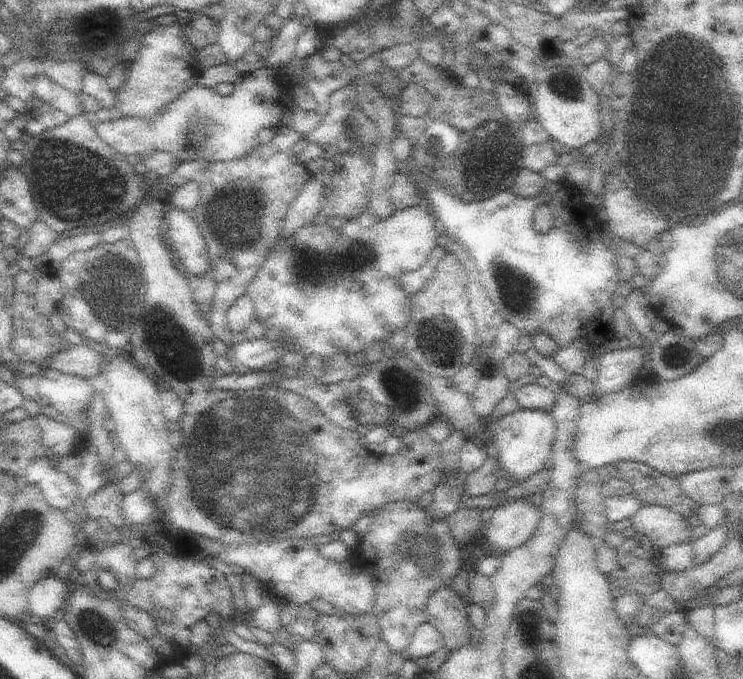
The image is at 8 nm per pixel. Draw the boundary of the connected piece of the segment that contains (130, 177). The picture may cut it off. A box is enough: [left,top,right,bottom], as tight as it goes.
[19,114,153,236]

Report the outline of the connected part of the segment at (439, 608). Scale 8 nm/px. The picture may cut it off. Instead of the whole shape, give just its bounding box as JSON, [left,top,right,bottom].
[427,586,473,652]

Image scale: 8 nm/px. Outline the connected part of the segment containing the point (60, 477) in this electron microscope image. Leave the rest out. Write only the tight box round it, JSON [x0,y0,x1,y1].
[25,458,67,510]

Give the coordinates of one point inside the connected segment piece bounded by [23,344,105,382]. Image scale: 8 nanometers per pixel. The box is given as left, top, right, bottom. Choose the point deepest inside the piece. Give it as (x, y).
(80, 360)

